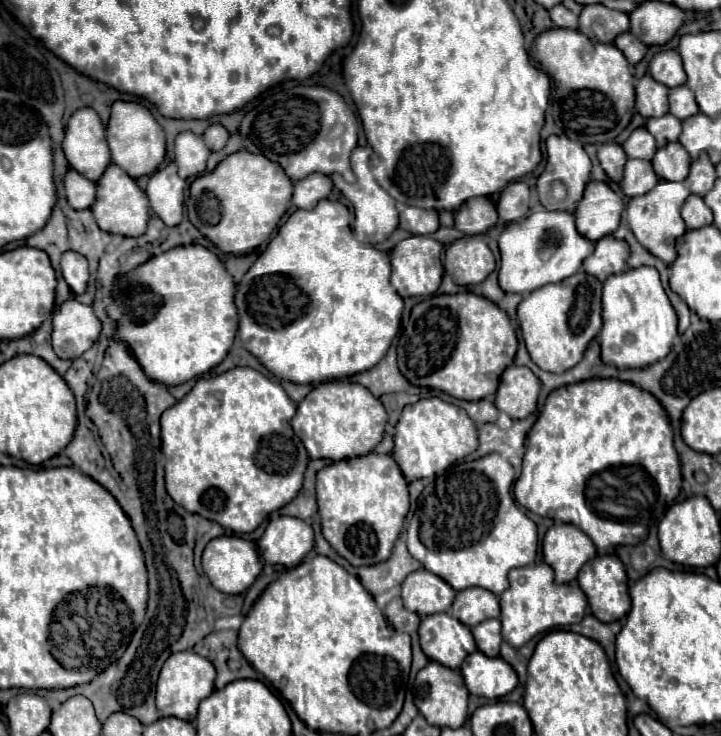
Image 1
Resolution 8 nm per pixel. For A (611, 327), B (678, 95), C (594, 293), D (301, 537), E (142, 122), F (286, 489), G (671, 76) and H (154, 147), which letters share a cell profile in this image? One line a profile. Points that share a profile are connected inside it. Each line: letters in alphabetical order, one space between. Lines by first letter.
A
B
C
D
E H
F
G

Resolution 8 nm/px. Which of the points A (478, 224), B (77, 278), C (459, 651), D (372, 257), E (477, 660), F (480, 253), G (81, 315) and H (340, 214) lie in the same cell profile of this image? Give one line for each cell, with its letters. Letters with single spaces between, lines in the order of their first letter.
A
B
C
D H
E
F
G

